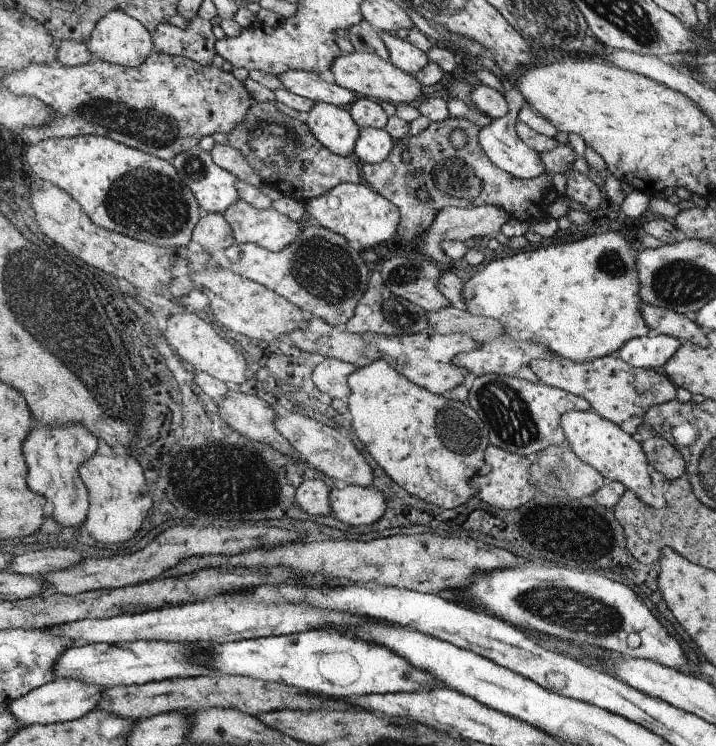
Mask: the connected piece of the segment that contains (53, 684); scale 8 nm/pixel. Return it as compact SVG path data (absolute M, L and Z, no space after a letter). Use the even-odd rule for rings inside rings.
M60 677L42 685L38 689L31 690L24 697L17 698L14 702L6 706L24 727L33 724L47 725L73 721L96 709L106 689L106 687L85 683L81 680Z

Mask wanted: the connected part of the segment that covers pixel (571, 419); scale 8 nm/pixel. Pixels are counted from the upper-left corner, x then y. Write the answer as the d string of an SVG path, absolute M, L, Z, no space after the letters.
M594 410L570 411L561 417L561 427L567 436L570 448L576 456L587 465L598 470L606 481L618 481L626 489L635 492L646 505L660 509L667 505L666 495L656 489L648 473L648 465L644 449L631 434L624 432L617 424L602 418Z

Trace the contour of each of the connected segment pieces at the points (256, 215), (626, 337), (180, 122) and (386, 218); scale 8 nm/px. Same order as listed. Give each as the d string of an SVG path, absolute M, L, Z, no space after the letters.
M239 198L224 213L238 243L256 243L271 251L284 250L300 236L300 226L289 215L270 207L258 209Z
M615 230L583 237L572 242L560 242L558 244L550 244L550 246L542 246L536 248L536 250L526 249L526 251L518 252L518 254L513 256L499 258L486 264L485 268L482 268L480 272L477 272L468 280L463 290L463 295L467 302L466 311L470 311L478 316L492 317L499 320L505 326L507 339L532 341L535 344L543 345L545 350L550 350L558 357L565 358L568 361L581 363L582 361L604 358L605 356L616 354L629 340L652 333L641 313L641 306L644 302L639 291L641 282L638 276L637 254L638 252L630 247L630 243L628 243L624 235Z
M156 49L150 53L150 56L144 64L139 67L125 67L117 65L108 61L101 61L98 58L89 63L78 65L75 67L67 67L62 64L52 65L39 65L32 63L24 69L9 71L5 76L5 85L9 87L15 95L26 95L34 97L50 105L55 110L55 116L42 127L52 128L54 136L57 137L77 137L78 135L98 135L113 138L115 141L125 143L126 146L140 149L151 155L157 155L158 158L166 159L170 161L177 154L185 153L188 149L192 149L193 146L199 144L200 140L204 136L210 136L216 134L216 132L224 132L227 135L230 134L235 126L241 125L242 121L249 116L249 110L255 105L255 100L252 100L250 92L246 90L246 86L234 78L234 74L231 72L224 72L223 69L213 66L201 66L201 63L194 62L193 59L189 59L183 56L172 56L166 53L158 53Z
M365 182L354 183L338 183L334 188L322 193L320 197L316 197L309 202L302 202L305 211L308 212L316 224L325 229L334 231L342 235L348 242L359 242L362 251L370 250L372 246L386 242L396 234L396 226L399 223L399 210L395 204L392 204L387 198L374 192Z

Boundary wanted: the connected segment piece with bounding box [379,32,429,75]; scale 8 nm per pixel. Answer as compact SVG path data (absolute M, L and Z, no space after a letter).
M379 32L389 50L389 61L408 74L415 75L429 63L427 51L412 45L406 39Z

